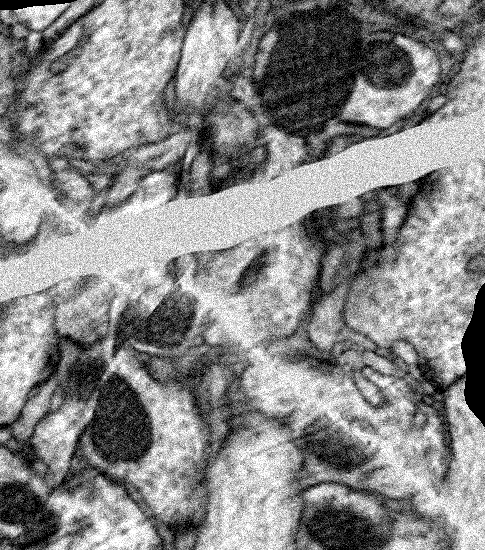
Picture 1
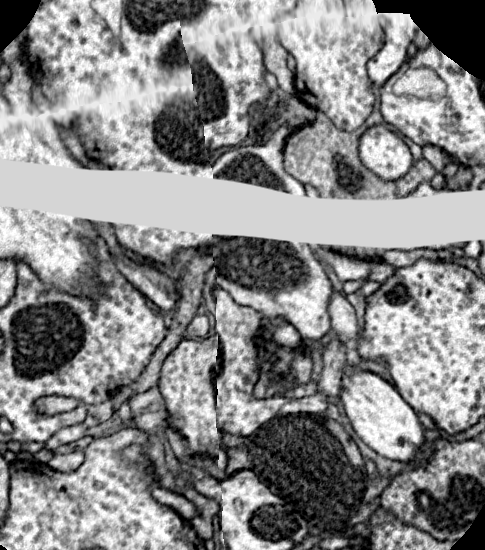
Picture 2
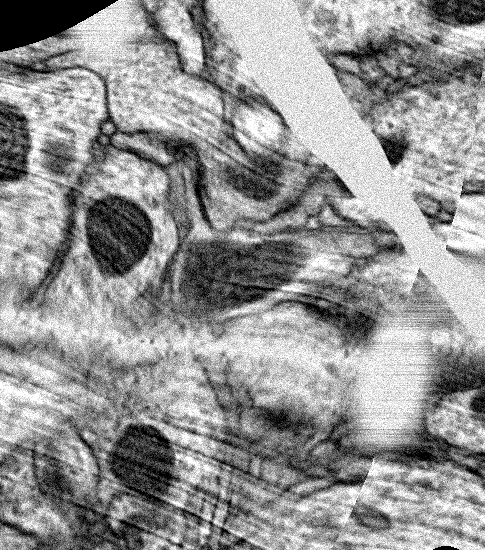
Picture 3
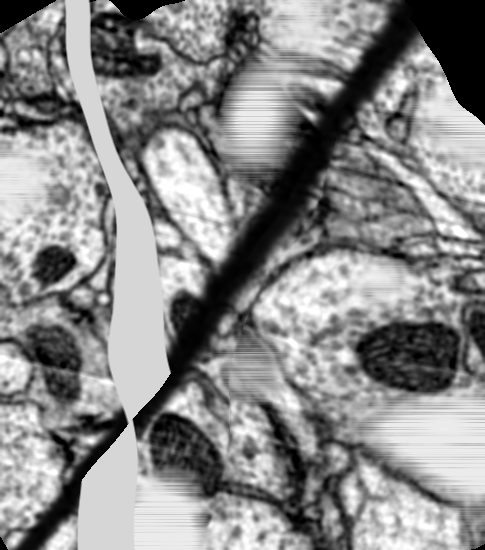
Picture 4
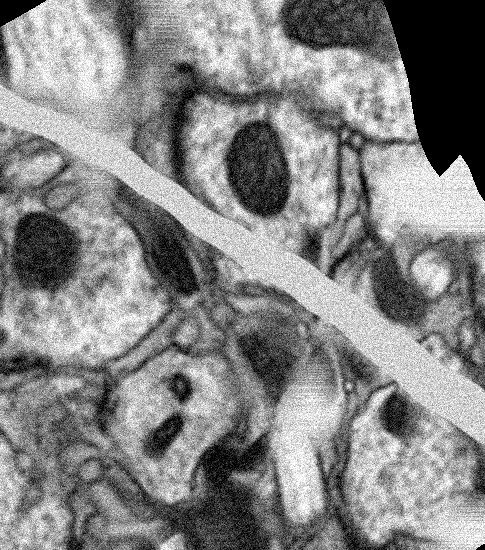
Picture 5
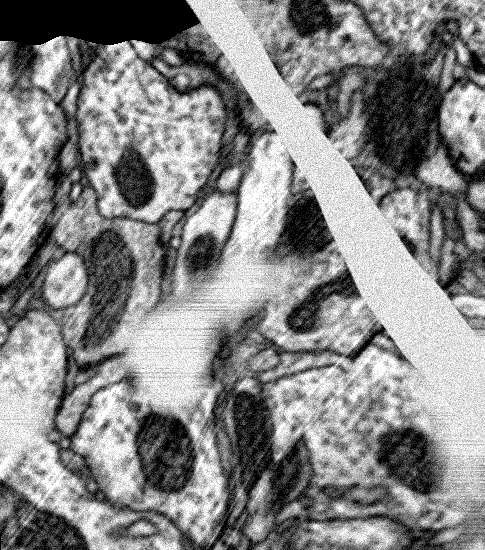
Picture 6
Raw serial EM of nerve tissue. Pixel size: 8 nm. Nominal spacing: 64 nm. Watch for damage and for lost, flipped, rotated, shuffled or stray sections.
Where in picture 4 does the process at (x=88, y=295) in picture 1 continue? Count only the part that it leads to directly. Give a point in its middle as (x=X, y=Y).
(x=74, y=388)

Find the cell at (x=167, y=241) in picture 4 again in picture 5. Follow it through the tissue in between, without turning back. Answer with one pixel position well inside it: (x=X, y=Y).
(x=328, y=459)

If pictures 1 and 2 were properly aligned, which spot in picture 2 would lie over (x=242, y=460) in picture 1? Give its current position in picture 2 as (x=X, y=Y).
(x=83, y=254)

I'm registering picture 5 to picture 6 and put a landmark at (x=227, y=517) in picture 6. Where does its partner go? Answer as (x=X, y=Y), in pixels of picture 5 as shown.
(x=178, y=137)

